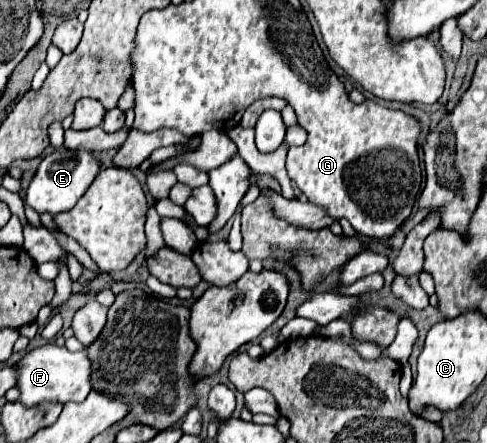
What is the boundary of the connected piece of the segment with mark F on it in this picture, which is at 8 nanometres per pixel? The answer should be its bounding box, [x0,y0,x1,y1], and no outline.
[18,343,92,407]

